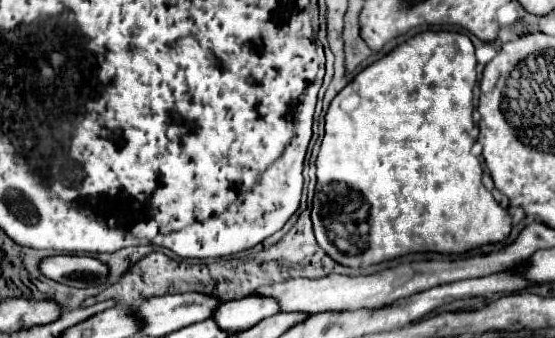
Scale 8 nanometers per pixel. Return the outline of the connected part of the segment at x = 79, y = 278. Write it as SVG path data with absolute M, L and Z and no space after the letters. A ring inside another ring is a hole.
M53 255L39 263L39 271L63 285L95 287L107 281L107 267L91 255Z

